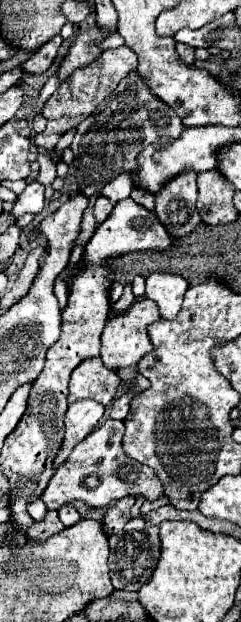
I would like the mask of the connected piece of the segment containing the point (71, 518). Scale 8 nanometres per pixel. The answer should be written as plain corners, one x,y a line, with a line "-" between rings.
65,506
65,508
61,508
59,510
59,520
65,524
65,526
73,526
73,524
77,524
79,520
81,520
81,516
79,516
79,512
73,508
73,506

